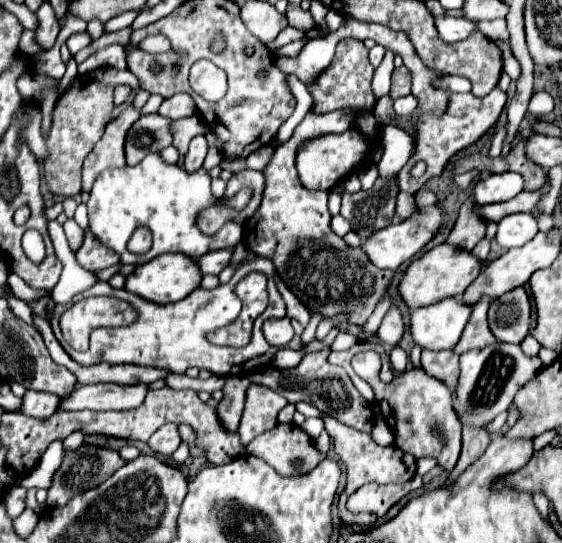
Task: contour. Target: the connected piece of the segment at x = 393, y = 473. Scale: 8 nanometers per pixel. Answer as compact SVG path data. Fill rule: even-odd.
M322 414L322 420L324 420L326 432L334 438L334 450L336 450L338 458L346 464L346 472L348 472L346 488L344 488L344 492L340 494L340 502L338 502L340 518L350 520L348 516L352 516L352 514L346 510L346 500L348 500L350 494L356 492L362 484L368 484L368 482L376 482L376 484L404 484L404 482L408 482L408 480L416 474L416 460L414 460L412 456L408 456L406 452L402 452L400 448L396 448L396 446L378 446L378 444L372 440L370 434L358 432L358 430L354 430L354 428L348 428L348 426L340 424L334 416Z

